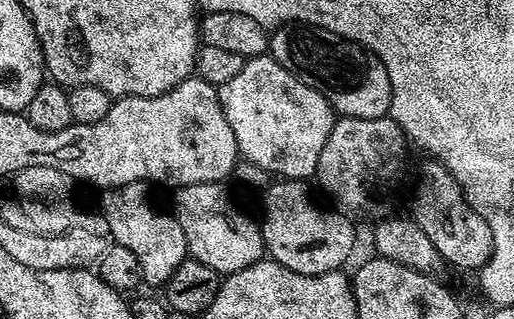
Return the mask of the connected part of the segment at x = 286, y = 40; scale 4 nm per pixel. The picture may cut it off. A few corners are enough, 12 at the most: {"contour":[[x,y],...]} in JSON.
{"contour":[[312,23],[271,32],[270,55],[337,116],[383,119],[390,73]]}

